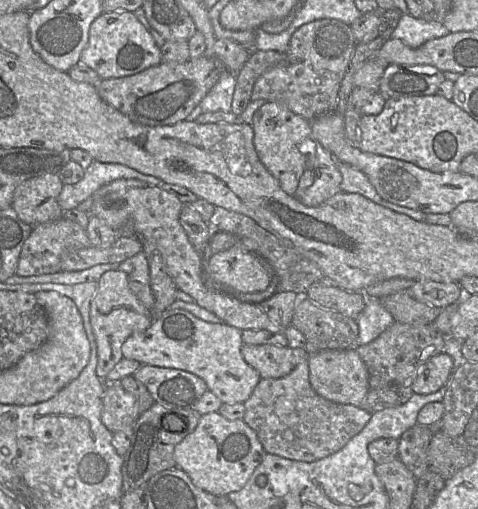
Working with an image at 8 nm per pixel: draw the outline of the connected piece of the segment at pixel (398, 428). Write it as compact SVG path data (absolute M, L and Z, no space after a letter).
M448 382L438 391L430 394L416 394L404 404L386 408L371 414L371 419L360 433L354 436L342 449L332 455L335 464L343 464L343 460L358 448L370 436L372 438L399 439L401 435L417 424L417 416L421 408L430 402L442 402Z

